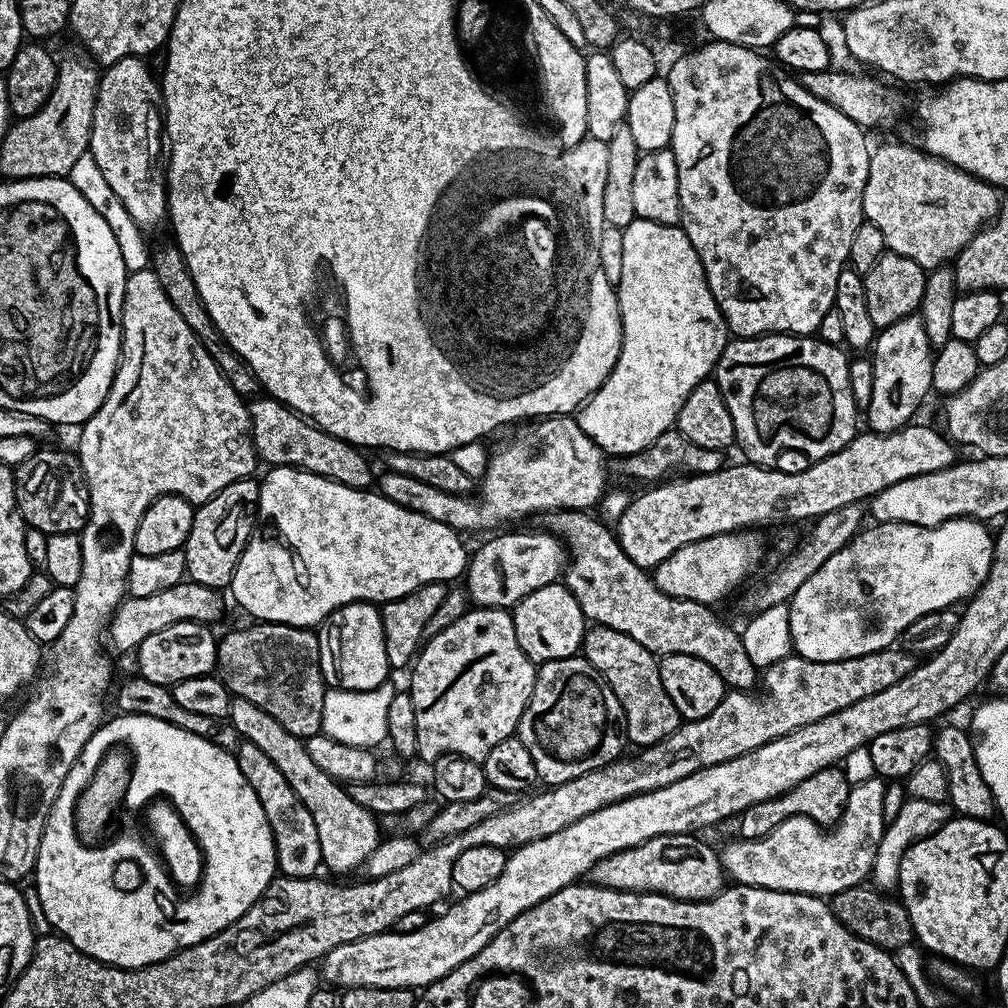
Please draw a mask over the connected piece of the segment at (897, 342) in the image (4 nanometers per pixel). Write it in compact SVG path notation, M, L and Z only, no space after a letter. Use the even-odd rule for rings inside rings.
M913 314L894 322L894 326L879 329L870 349L871 362L874 366L874 390L870 394L870 406L866 409L867 427L873 432L893 432L904 427L913 419L912 416L924 404L924 399L932 392L932 358L934 349L926 338L924 323L919 315Z

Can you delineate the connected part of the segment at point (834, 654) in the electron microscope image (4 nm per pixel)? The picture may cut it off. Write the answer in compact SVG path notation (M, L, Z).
M971 518L966 520L948 520L945 524L939 524L933 528L914 526L913 524L876 524L871 527L865 527L857 532L855 538L845 548L838 550L838 554L826 558L824 565L818 570L814 570L814 574L810 574L810 578L806 578L806 582L802 582L802 586L798 586L798 590L792 595L791 600L788 601L789 632L795 655L807 660L813 660L814 662L838 662L839 660L849 660L850 658L881 652L884 648L893 647L897 643L898 633L901 631L902 626L915 622L920 616L944 609L951 609L953 606L967 601L984 585L986 578L990 574L994 536L991 531L988 533L984 529L987 527L981 521Z

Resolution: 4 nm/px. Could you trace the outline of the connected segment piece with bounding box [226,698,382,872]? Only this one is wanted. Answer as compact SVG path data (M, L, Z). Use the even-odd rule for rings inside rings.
M246 698L233 699L226 719L234 726L241 741L254 742L254 746L259 746L269 756L270 762L274 762L274 766L278 766L278 771L286 777L286 782L290 782L294 794L302 798L306 810L310 810L310 818L314 818L314 826L318 826L318 846L322 846L323 867L332 872L363 869L382 839L382 829L373 812L354 802L345 785L330 778L326 770L320 769L311 760L310 750L306 750L301 737L290 734L282 722L270 718L266 710L258 710L254 702L246 702Z

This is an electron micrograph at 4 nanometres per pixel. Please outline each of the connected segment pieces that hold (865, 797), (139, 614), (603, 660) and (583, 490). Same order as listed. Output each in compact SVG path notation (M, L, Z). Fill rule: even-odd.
M873 778L861 784L852 785L846 810L838 823L825 830L805 816L785 816L765 836L757 840L732 840L720 852L720 861L724 864L724 871L729 877L733 876L736 884L745 884L766 890L782 890L783 892L801 892L821 898L837 896L855 884L865 883L869 879L874 854L878 850L878 842L882 838L886 827L883 818L883 796L885 781Z
M181 582L170 586L170 590L158 590L158 594L146 594L146 598L128 596L120 601L106 629L106 640L111 651L135 653L142 638L150 638L154 630L166 630L174 622L198 622L211 625L224 612L224 600L219 591L201 584Z
M601 624L589 627L584 634L582 655L606 678L614 698L624 711L624 730L629 741L636 746L656 744L667 738L675 728L679 728L682 717L679 710L670 702L670 694L662 686L660 660L652 655L646 646L634 642L618 630L610 630Z
M571 415L549 416L533 424L536 424L533 428L491 453L488 468L478 484L480 500L472 500L471 495L446 494L446 490L426 486L426 482L417 482L407 474L387 470L381 471L381 476L379 473L378 491L390 502L434 518L434 522L442 522L461 534L480 532L483 528L499 529L504 526L499 524L519 516L535 517L566 508L595 509L610 477L605 452L580 429L579 419Z

